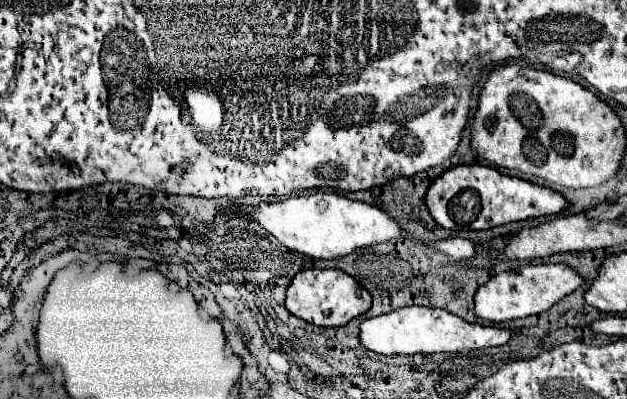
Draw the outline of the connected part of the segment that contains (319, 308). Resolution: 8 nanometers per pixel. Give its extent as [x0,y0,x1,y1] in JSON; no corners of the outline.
[285,269,371,327]

